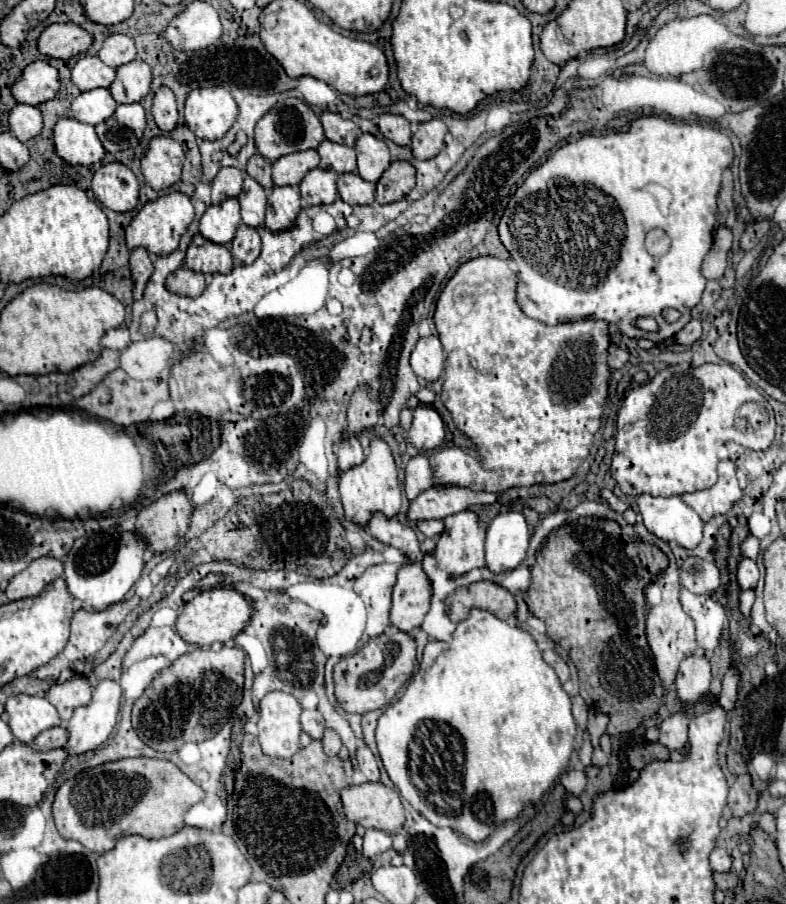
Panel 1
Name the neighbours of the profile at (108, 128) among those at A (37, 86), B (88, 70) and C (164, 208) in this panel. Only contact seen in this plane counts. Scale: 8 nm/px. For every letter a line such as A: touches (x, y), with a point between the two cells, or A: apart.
A: apart
B: apart
C: apart

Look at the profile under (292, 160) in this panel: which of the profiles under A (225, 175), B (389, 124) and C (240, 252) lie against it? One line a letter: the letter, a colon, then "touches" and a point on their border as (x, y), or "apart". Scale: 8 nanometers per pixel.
A: apart
B: apart
C: apart

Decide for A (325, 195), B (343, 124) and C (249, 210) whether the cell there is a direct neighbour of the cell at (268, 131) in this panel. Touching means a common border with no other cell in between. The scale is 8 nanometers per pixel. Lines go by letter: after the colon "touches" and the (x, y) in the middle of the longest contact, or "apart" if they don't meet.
A: apart
B: touches (321, 124)
C: apart

